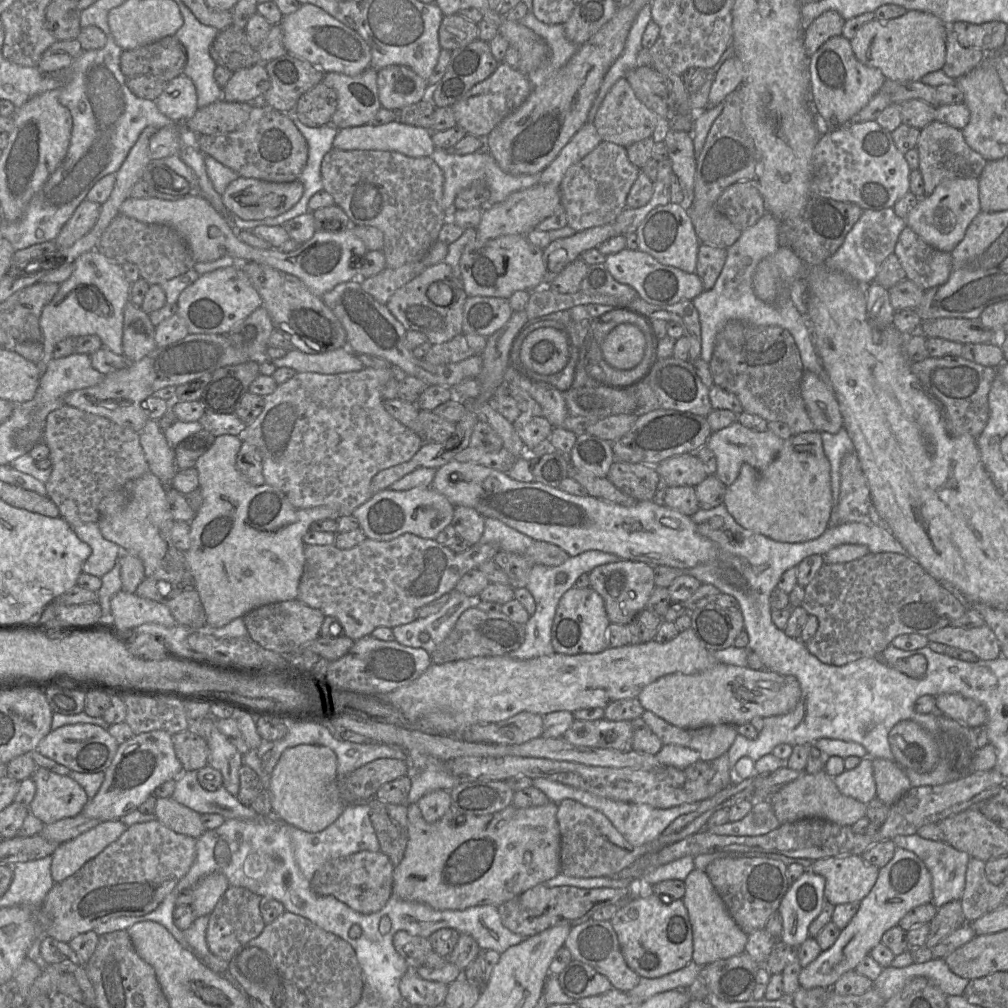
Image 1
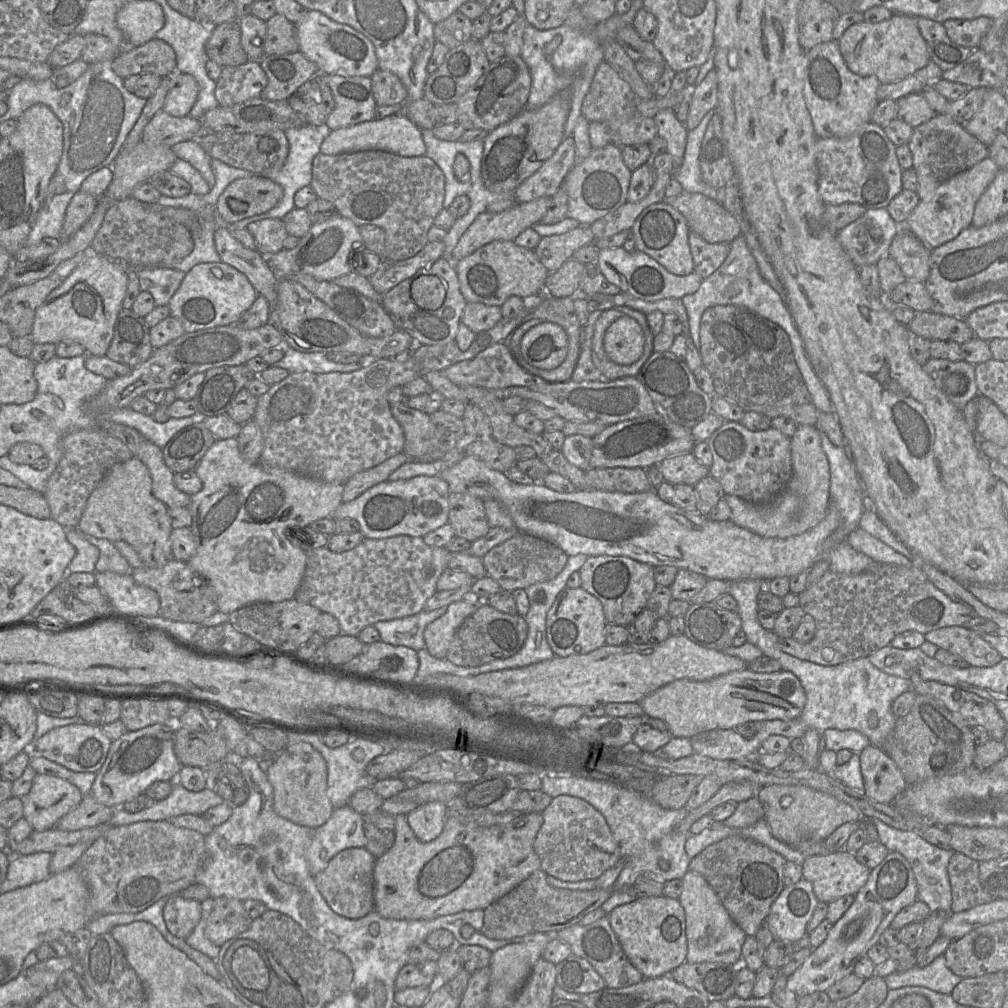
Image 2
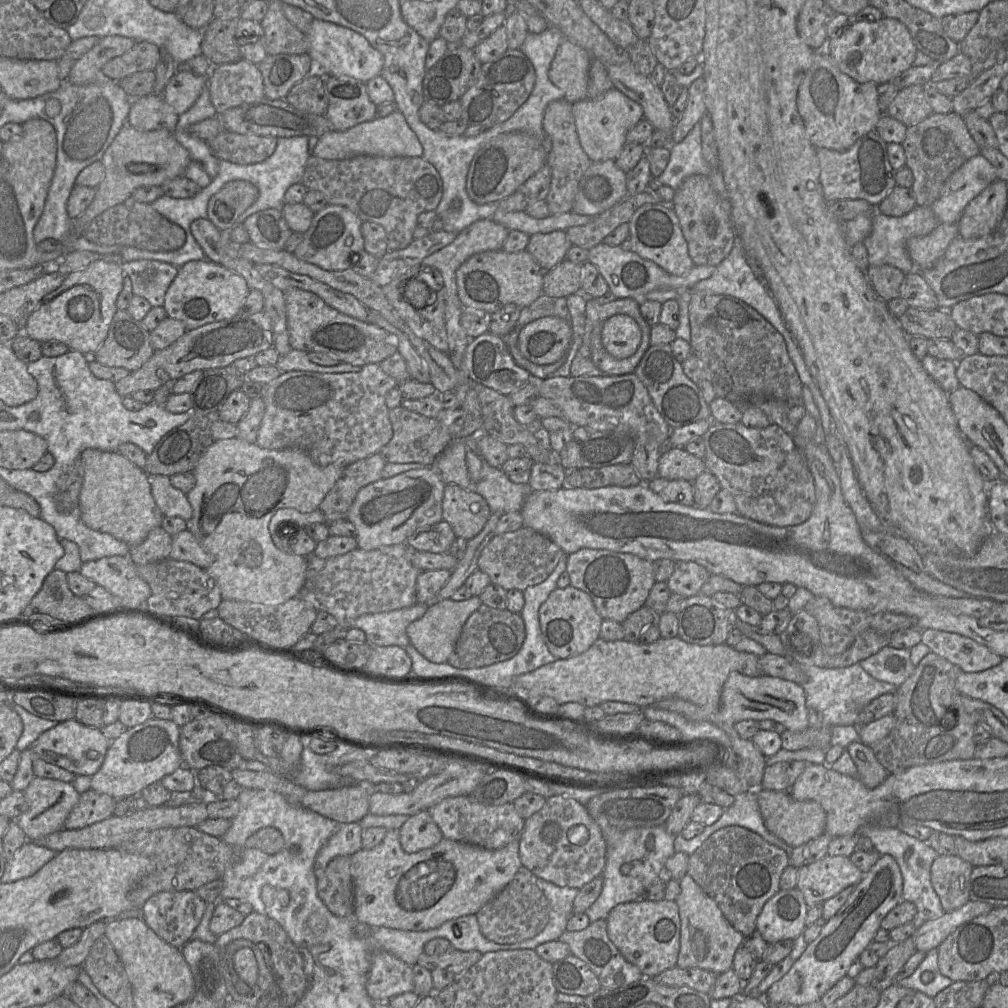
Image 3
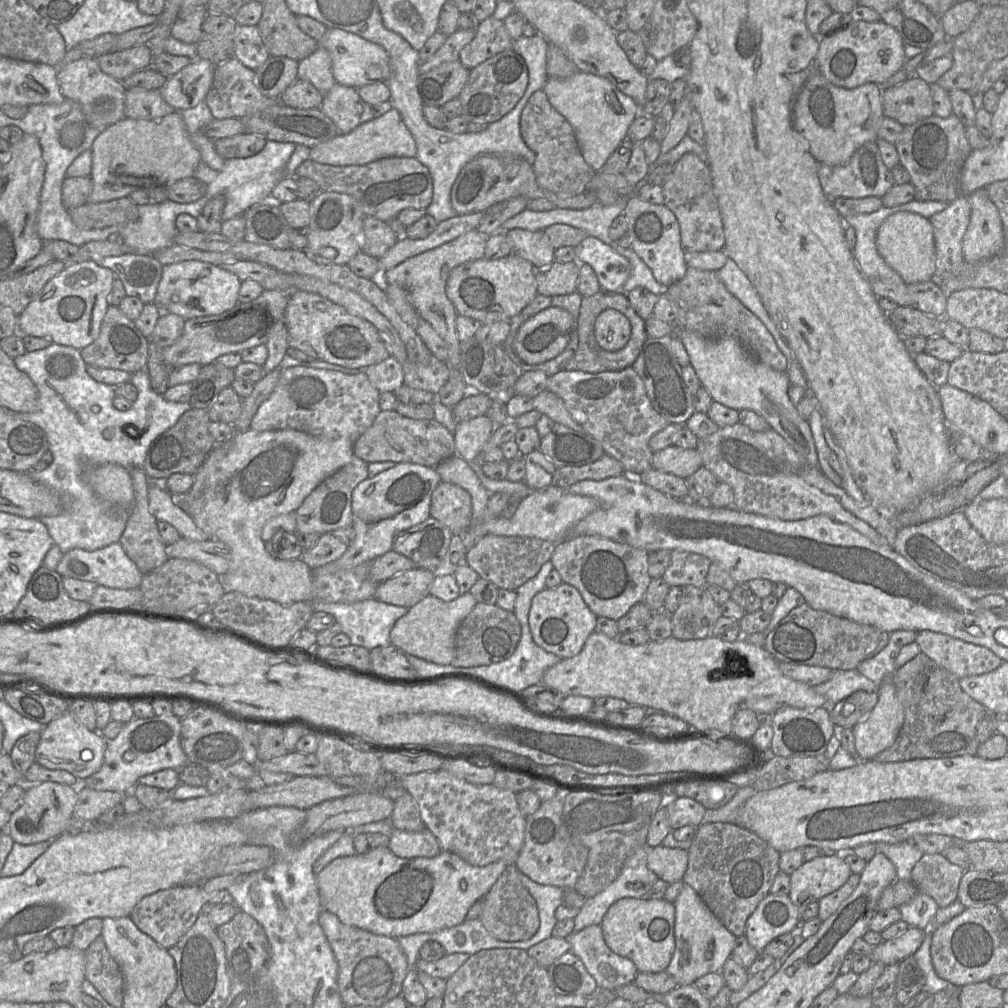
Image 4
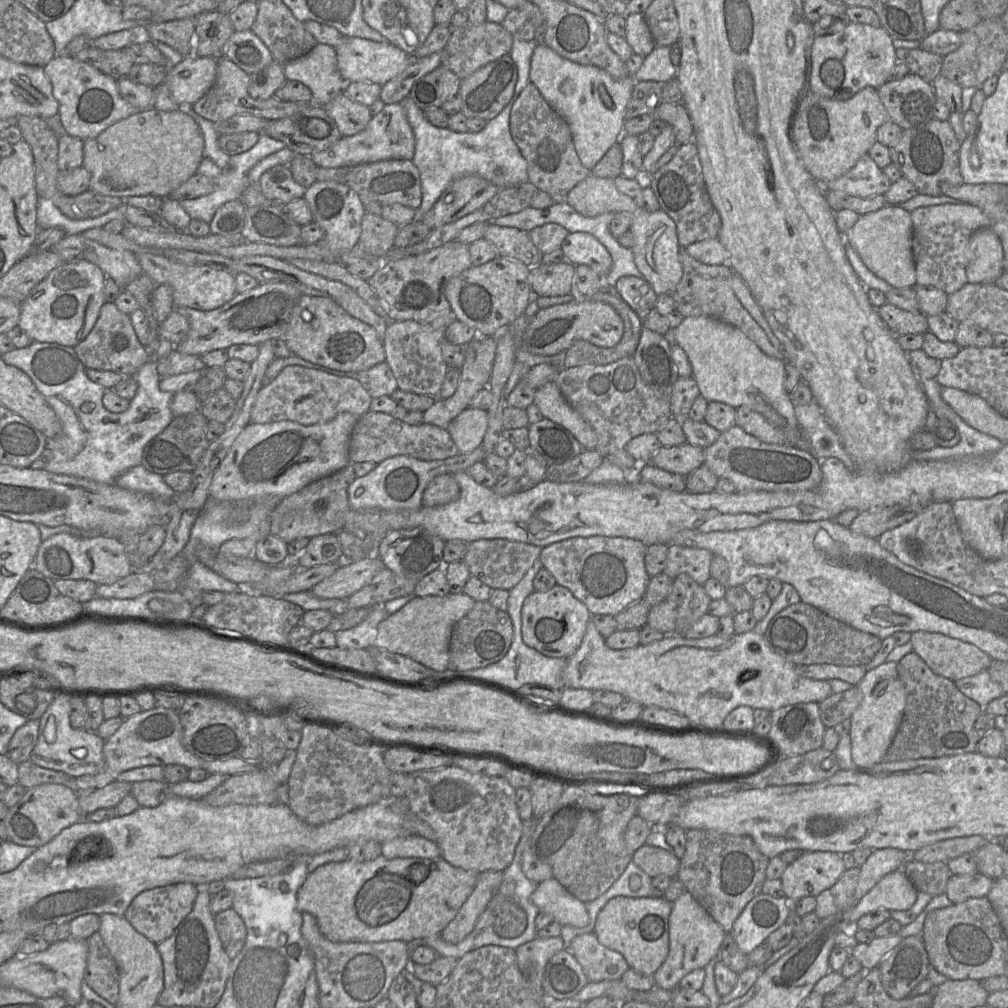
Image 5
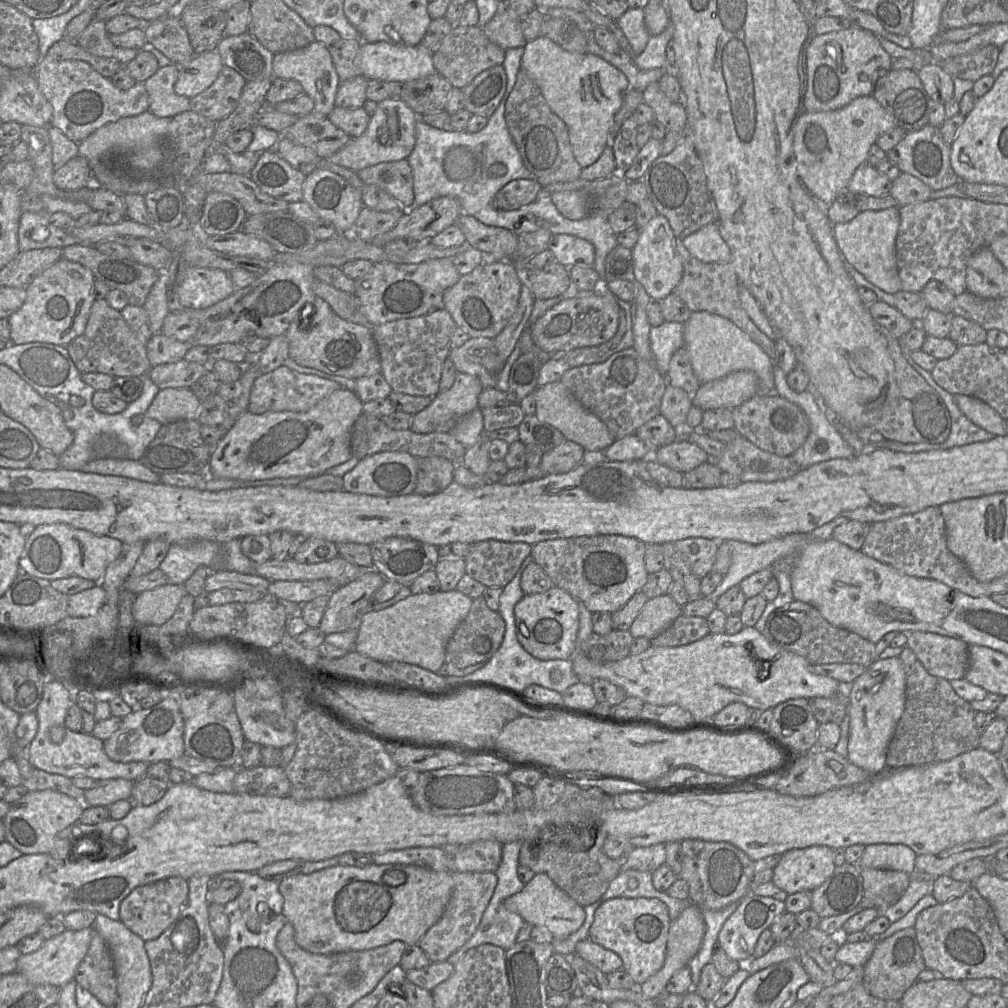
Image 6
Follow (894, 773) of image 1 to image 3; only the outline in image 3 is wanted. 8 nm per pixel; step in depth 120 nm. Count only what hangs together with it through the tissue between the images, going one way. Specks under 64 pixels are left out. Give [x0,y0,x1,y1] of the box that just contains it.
[846,741,890,787]

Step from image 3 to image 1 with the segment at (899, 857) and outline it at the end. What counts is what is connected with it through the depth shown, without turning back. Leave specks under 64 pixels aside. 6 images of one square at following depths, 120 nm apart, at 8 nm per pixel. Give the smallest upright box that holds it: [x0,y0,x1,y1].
[892,833,971,908]

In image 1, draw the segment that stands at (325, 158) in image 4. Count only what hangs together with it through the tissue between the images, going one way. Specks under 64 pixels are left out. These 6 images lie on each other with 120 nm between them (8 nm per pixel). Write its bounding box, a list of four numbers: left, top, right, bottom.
[333,121,436,157]

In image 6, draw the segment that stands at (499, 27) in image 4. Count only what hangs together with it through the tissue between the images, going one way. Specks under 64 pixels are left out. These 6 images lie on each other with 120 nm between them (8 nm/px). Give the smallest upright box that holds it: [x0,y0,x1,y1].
[433,26,505,89]

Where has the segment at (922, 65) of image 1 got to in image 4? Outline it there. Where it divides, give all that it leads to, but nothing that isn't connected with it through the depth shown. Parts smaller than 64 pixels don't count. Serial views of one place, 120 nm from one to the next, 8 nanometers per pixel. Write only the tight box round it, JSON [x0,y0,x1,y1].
[817,21,905,89]

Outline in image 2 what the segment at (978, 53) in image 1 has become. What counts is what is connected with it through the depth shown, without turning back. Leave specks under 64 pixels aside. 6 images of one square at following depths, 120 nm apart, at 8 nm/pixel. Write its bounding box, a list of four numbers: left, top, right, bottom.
[915,17,973,70]

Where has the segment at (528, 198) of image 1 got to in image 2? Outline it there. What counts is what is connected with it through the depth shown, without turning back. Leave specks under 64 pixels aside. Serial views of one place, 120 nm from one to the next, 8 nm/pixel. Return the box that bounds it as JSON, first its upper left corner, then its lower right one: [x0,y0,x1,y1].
[451,197,551,264]

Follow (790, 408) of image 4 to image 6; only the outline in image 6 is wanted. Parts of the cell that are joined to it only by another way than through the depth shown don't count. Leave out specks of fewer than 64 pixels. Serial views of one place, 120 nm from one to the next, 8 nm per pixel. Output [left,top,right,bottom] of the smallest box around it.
[684,311,775,395]

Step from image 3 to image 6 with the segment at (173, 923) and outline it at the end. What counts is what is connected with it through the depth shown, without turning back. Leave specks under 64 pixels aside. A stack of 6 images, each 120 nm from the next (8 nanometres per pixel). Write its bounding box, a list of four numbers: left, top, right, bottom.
[120,877,188,941]

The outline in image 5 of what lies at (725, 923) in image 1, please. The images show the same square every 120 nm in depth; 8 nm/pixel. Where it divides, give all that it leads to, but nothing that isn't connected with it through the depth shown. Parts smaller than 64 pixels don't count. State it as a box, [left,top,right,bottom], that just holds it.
[653,891,726,990]

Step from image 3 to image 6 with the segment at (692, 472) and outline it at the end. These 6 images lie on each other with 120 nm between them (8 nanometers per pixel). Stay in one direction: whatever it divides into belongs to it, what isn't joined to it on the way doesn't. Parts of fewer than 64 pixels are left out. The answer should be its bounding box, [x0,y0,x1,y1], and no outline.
[651,436,710,473]

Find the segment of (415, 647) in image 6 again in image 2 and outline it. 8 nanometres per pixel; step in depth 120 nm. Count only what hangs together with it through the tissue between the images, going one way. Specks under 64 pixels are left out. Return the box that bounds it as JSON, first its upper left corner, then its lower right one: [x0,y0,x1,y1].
[423,600,480,659]

